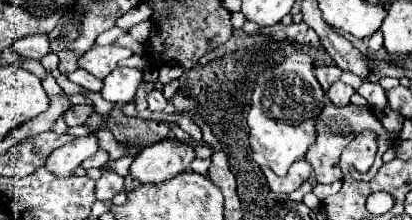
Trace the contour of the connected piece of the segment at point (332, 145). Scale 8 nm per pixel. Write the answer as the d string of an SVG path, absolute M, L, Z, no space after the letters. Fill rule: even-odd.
M327 103L315 123L315 133L317 133L317 139L315 143L309 147L309 151L305 153L305 159L311 163L313 171L315 171L315 179L319 183L335 183L335 181L341 181L343 179L343 173L339 169L339 155L341 151L348 145L355 135L363 133L363 131L371 131L375 133L377 137L377 155L375 155L375 161L371 165L371 169L367 173L357 173L357 171L351 171L351 175L357 179L357 181L371 181L371 177L377 175L379 167L381 167L381 155L387 151L389 147L389 135L387 131L383 131L383 125L377 121L377 117L371 113L369 107L357 107L357 105L345 105L345 107L335 107L333 103Z

